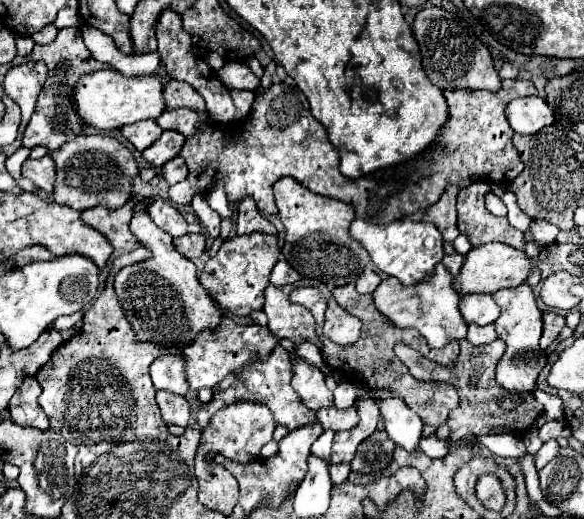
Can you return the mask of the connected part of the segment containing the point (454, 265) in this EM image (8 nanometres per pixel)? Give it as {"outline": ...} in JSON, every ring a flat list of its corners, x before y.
{"outline":[[444,243,444,259,442,259,442,265,456,277,460,273,462,263,464,263,464,257,454,251,452,243]]}

